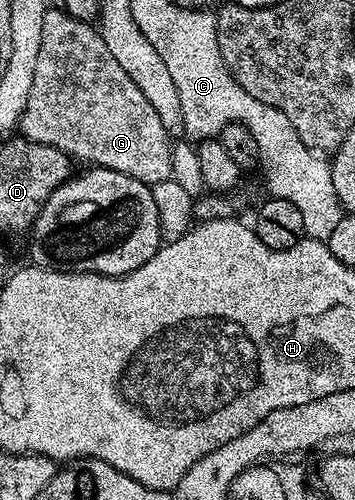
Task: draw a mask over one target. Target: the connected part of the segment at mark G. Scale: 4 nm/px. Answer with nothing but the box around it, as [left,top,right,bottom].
[18,53,173,187]

